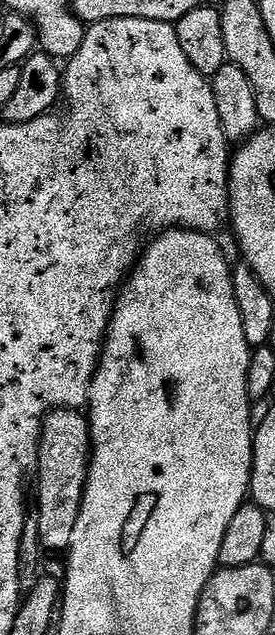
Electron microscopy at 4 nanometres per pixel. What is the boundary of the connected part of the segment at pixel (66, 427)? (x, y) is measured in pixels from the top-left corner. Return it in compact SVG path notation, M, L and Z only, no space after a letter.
M53 409L42 420L42 438L38 444L38 530L40 543L47 554L65 554L72 543L76 519L84 499L84 487L90 470L90 423L85 412L76 409Z

